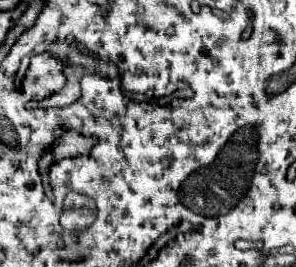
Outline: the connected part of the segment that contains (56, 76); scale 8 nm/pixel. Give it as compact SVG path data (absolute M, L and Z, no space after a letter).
M39 54L31 58L31 66L25 74L25 90L27 98L35 98L37 101L45 100L52 94L58 93L65 86L65 74L63 74L63 62L49 54Z

